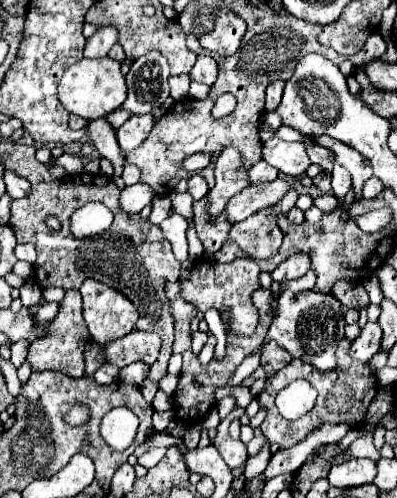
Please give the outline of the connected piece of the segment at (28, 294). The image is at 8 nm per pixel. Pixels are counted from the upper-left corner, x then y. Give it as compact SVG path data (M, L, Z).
M27 281L20 288L20 299L24 307L30 307L42 299L41 289L38 283Z

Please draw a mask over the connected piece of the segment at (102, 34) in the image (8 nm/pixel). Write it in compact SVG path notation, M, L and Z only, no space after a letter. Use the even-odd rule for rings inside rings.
M112 25L98 27L96 33L86 41L84 57L106 57L112 45L118 43L118 31Z

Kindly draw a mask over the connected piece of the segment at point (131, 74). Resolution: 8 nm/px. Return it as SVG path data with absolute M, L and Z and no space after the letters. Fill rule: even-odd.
M150 51L138 57L126 75L128 99L124 101L122 109L130 111L132 115L152 113L170 95L168 79L170 65L162 53Z

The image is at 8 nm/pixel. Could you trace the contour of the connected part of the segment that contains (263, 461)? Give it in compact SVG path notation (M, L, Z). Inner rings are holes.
M264 441L262 449L256 453L256 455L250 455L248 461L246 461L246 469L244 469L244 481L246 479L252 479L256 475L260 475L266 465L268 465L268 459L270 459L270 443Z

